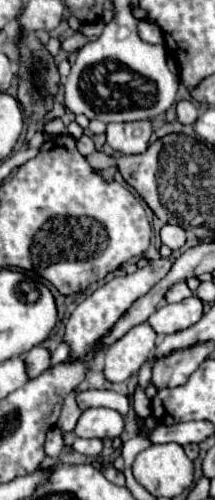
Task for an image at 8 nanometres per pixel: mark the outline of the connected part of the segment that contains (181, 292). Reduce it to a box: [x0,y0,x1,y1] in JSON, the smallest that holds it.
[166,282,194,302]

